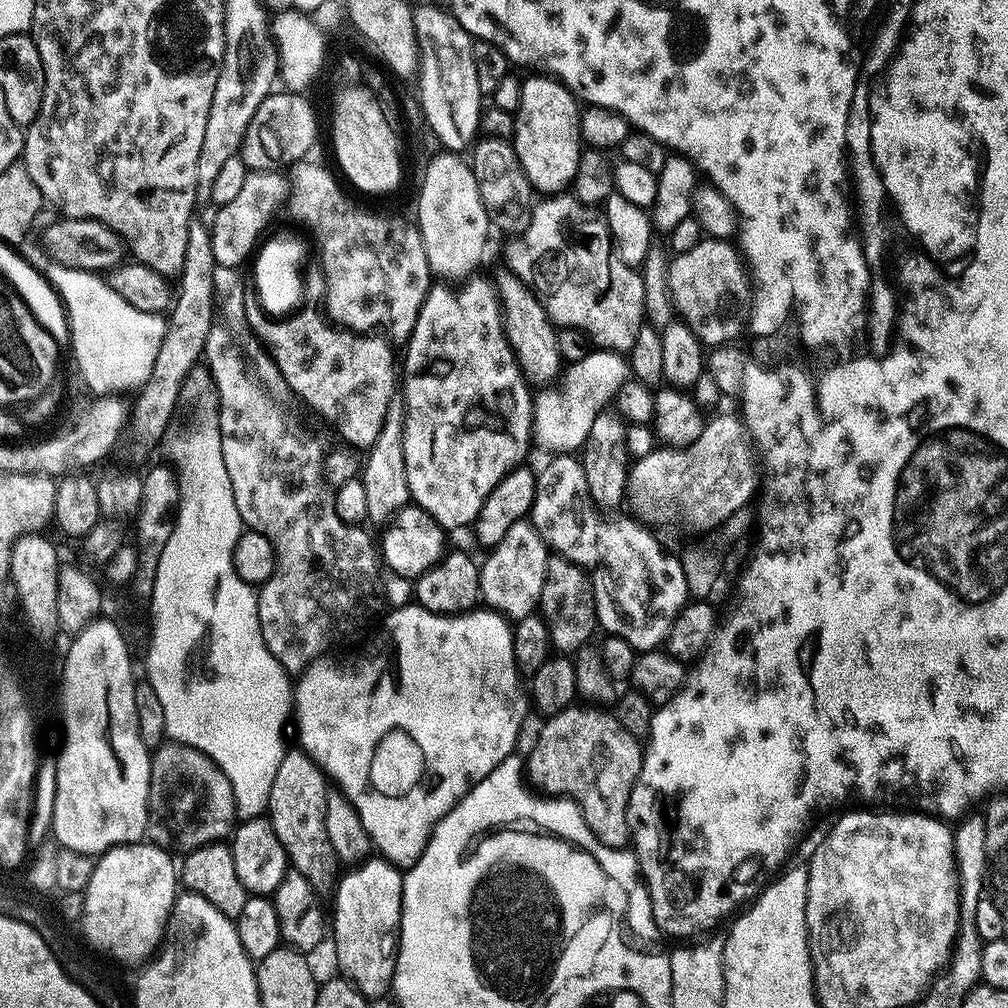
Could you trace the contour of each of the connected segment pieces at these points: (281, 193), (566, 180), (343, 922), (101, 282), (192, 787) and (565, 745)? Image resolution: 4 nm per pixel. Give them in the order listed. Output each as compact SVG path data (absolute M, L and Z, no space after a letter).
M252 170L245 175L242 190L238 190L238 195L230 202L219 205L215 209L216 217L210 220L213 257L217 265L239 269L240 263L248 255L247 260L253 255L254 249L265 235L264 227L271 222L276 208L285 207L289 191L290 180L283 171L257 172Z
M532 74L522 83L520 108L514 114L516 133L510 143L518 154L518 162L540 194L560 194L571 185L578 170L582 151L580 139L581 105L571 89L548 74Z
M369 858L339 877L334 889L336 921L331 921L330 936L336 939L336 960L345 977L363 996L388 996L396 969L396 950L400 931L400 907L404 901L404 877L401 869L383 858Z
M53 263L51 265L52 269L46 272L46 277L48 282L56 290L57 294L63 300L63 305L67 309L68 317L68 326L71 329L71 341L70 341L70 351L72 350L73 354L76 355L76 364L80 367L80 372L84 375L84 380L88 383L88 388L92 394L125 394L131 390L139 389L140 386L147 382L147 379L150 378L152 369L154 368L154 360L158 355L158 350L160 343L163 340L165 328L142 328L142 322L148 322L144 320L144 312L142 310L134 310L134 306L130 306L126 302L126 298L122 298L113 288L108 285L107 279L101 278L97 273L94 272L83 272L77 268L67 268L61 264Z
M164 742L151 758L147 839L173 854L187 854L207 844L227 841L238 823L230 778L209 756L185 744Z
M600 706L584 707L588 708L564 708L543 721L544 725L536 736L536 745L532 753L526 756L526 776L533 785L537 784L535 787L541 793L552 798L567 798L580 807L586 818L586 826L590 826L592 833L606 846L627 849L630 844L628 803L644 761L642 744L637 736L626 730L626 726L622 726L622 722L618 722L611 711Z

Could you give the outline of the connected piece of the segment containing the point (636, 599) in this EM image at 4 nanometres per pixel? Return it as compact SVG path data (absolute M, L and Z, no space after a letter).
M556 454L551 459L544 469L536 472L536 493L530 513L532 527L555 555L590 573L592 592L596 595L596 622L601 629L605 628L608 636L624 639L640 654L659 649L667 641L678 614L690 600L681 557L664 552L663 546L644 529L647 527L639 519L614 516L618 514L604 517L605 513L591 498L585 471L575 455Z

